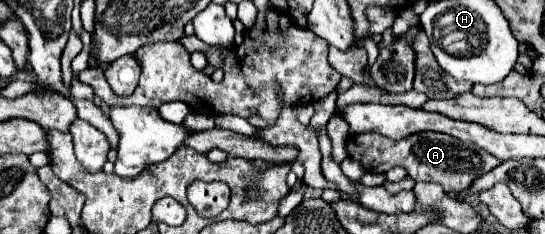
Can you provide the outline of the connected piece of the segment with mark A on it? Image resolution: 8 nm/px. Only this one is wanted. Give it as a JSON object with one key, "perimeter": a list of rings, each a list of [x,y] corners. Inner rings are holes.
{"perimeter":[[[418,132],[412,136],[406,136],[398,142],[388,140],[386,136],[376,134],[356,134],[348,136],[346,140],[348,156],[364,166],[366,172],[378,172],[384,174],[392,170],[394,166],[402,166],[408,170],[410,178],[416,182],[436,182],[444,188],[446,196],[454,200],[462,200],[464,192],[470,188],[470,184],[480,178],[482,174],[490,172],[500,164],[498,158],[494,158],[490,152],[478,148],[476,144],[462,142],[454,136],[442,134],[442,132]]]}

